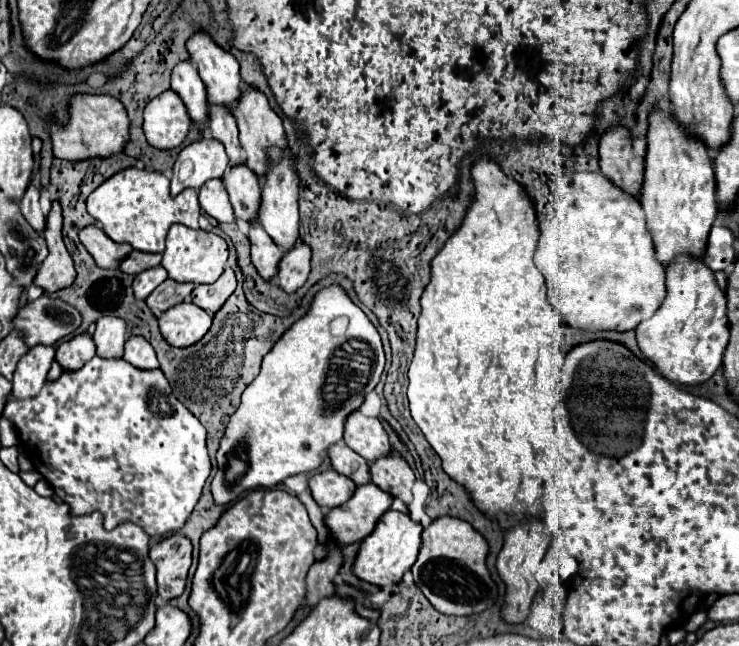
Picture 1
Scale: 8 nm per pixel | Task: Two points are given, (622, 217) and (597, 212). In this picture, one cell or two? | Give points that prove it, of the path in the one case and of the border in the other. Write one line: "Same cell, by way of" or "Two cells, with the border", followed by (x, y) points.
Same cell, by way of (603, 212)

